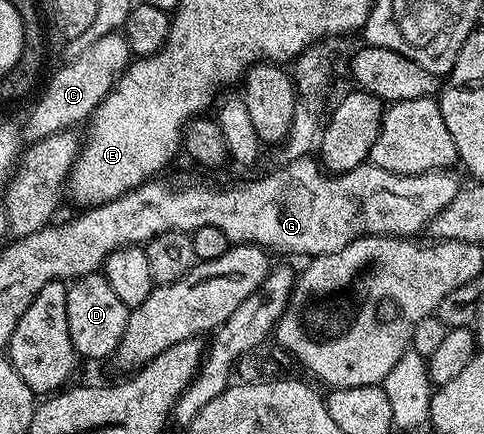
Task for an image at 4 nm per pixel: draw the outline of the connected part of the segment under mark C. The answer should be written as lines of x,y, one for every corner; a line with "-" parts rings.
121,32
104,35
104,39
96,39
84,55
59,64
59,69
50,77
42,98
34,105
34,110
20,125
20,133
27,142
48,139
48,135
65,133
73,130
74,125
89,122
96,107
110,94
112,87
121,79
122,72
130,65
132,54
130,44

